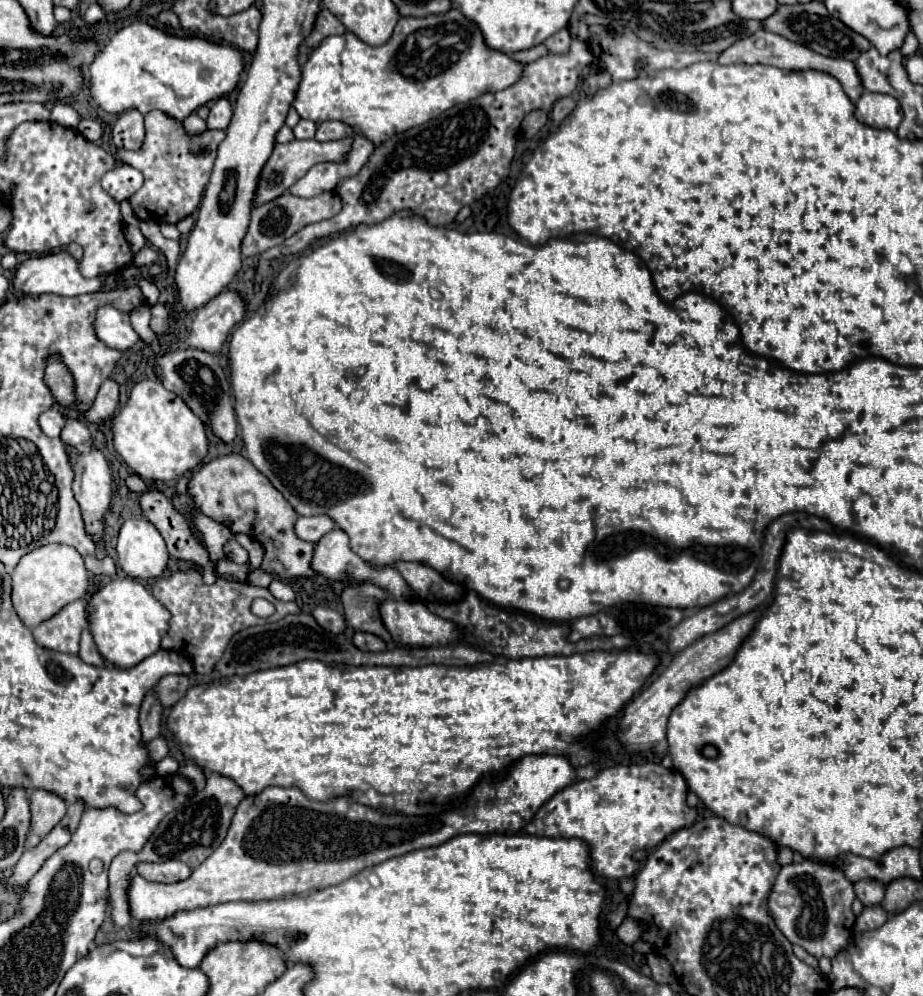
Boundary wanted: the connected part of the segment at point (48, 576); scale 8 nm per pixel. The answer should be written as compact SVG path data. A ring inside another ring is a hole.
M53 543L33 549L21 557L19 565L11 573L11 587L13 587L11 599L19 619L27 627L37 627L45 619L51 619L67 603L83 599L89 589L89 579L79 551L69 545Z

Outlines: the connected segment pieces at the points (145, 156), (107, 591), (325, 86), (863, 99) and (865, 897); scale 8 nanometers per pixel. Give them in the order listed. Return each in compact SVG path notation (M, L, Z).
M149 113L145 115L145 143L139 151L119 151L119 159L145 175L143 187L131 195L131 205L135 215L143 221L155 223L177 223L187 215L197 211L203 191L209 183L213 161L217 155L219 143L225 139L225 131L205 131L197 137L189 137L183 131L183 125L175 123L167 115Z
M115 577L99 591L89 595L89 631L101 657L121 669L129 669L159 651L161 637L167 633L169 611L151 595L151 591L131 577Z
M451 9L445 15L427 15L425 19L401 17L391 41L379 47L363 43L353 33L327 37L303 65L303 79L293 107L309 121L341 121L377 147L385 143L389 135L427 123L457 103L467 103L477 95L501 91L517 83L517 79L521 79L521 67L525 65L511 59L507 53L491 49L485 43L481 29L457 9Z
M865 91L855 103L855 117L869 127L897 131L903 119L903 113L895 97Z
M859 881L855 885L855 893L857 893L857 899L865 907L875 907L875 905L881 905L881 899L885 895L885 887L879 881Z

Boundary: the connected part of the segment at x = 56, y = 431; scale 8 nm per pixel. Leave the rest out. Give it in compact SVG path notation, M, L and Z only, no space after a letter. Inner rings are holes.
M51 407L39 417L39 425L45 435L49 437L59 437L61 435L61 423L65 423L65 415L61 415L59 407Z

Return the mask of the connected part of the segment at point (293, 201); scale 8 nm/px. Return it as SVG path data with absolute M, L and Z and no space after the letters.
M327 191L327 193L321 193L321 195L311 197L311 199L295 197L291 193L283 193L277 199L263 203L263 205L253 209L251 225L249 225L249 231L243 239L243 255L245 257L261 255L267 249L281 245L285 239L293 237L301 227L311 225L311 223L319 223L323 219L331 219L333 215L337 215L337 211L341 211L341 199L335 191Z

